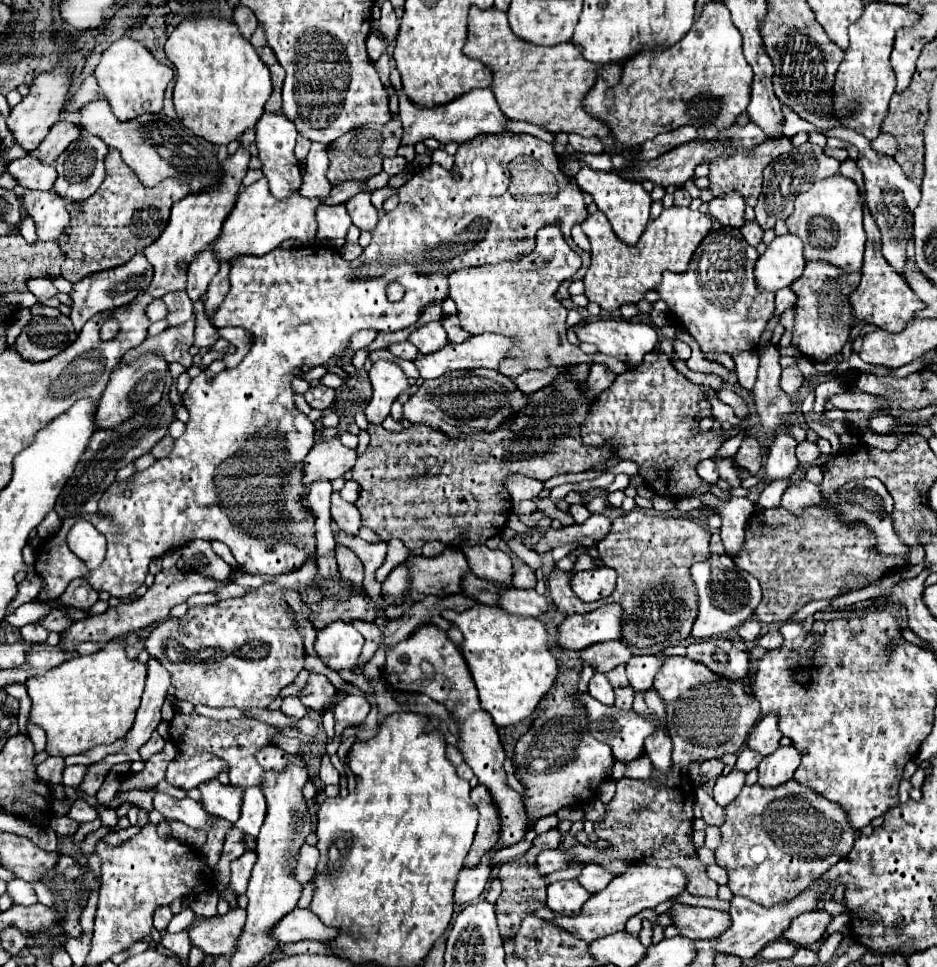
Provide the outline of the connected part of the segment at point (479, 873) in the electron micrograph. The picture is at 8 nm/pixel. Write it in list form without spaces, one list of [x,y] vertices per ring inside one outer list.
[[[501,841],[495,843],[495,847],[481,857],[479,865],[477,867],[463,867],[461,873],[459,873],[459,881],[457,881],[457,887],[455,887],[455,903],[457,905],[465,905],[465,903],[471,903],[475,901],[477,897],[483,895],[489,879],[491,879],[491,869],[493,869],[493,863],[491,863],[491,853],[493,851],[499,851],[503,849],[505,845]]]

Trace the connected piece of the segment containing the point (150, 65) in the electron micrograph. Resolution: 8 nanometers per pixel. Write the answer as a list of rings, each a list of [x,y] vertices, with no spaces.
[[[125,35],[103,53],[101,63],[95,69],[95,77],[115,117],[129,121],[141,113],[161,113],[165,89],[173,79],[173,71],[167,65],[161,65],[139,41]]]

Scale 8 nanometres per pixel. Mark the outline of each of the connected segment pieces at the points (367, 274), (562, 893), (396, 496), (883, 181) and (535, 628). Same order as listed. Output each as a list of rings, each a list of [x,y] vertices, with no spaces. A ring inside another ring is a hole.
[[[479,135],[459,145],[453,171],[445,171],[441,165],[431,163],[399,187],[397,209],[379,219],[377,227],[371,231],[373,241],[363,249],[359,259],[345,261],[337,251],[311,245],[297,249],[279,247],[263,257],[237,257],[231,263],[231,291],[213,317],[213,325],[217,329],[247,329],[253,335],[249,355],[245,355],[235,369],[225,369],[213,377],[209,371],[201,371],[191,379],[191,385],[183,395],[183,405],[191,417],[185,433],[175,441],[171,455],[155,461],[149,469],[139,471],[127,481],[115,481],[101,497],[99,511],[83,515],[83,519],[93,523],[93,527],[107,537],[107,555],[97,569],[89,571],[67,547],[65,537],[77,517],[63,521],[59,533],[51,539],[51,547],[47,547],[49,555],[39,563],[45,581],[39,601],[47,603],[59,599],[65,587],[77,577],[87,579],[97,591],[107,591],[117,599],[125,599],[143,585],[151,559],[163,557],[171,547],[183,547],[193,539],[215,539],[229,545],[239,567],[249,575],[281,575],[301,569],[305,561],[315,555],[315,519],[301,503],[301,463],[315,443],[315,427],[307,415],[293,405],[293,369],[303,365],[325,365],[331,355],[353,357],[349,339],[359,329],[407,329],[421,317],[427,305],[441,303],[449,297],[449,273],[479,265],[497,265],[501,261],[517,261],[531,253],[535,233],[555,221],[561,221],[561,231],[567,243],[583,259],[583,267],[575,273],[575,279],[583,279],[591,265],[591,257],[575,245],[571,229],[585,219],[587,211],[583,205],[583,193],[565,177],[549,143],[533,135]],[[393,281],[407,289],[399,303],[389,303],[385,295],[385,287]],[[125,491],[131,495],[127,497]]]
[[[555,881],[547,887],[547,907],[555,913],[579,913],[583,903],[591,897],[577,881]]]
[[[579,365],[569,379],[559,377],[553,385],[531,393],[531,403],[521,411],[517,421],[507,423],[495,433],[479,431],[469,439],[451,439],[427,425],[411,425],[399,433],[387,431],[381,425],[369,425],[369,447],[351,469],[353,479],[361,485],[361,497],[355,505],[361,511],[363,525],[371,527],[381,537],[401,539],[411,551],[423,547],[427,541],[441,541],[445,545],[485,543],[507,525],[511,495],[505,487],[505,479],[509,475],[521,473],[537,481],[547,481],[553,475],[579,473],[609,461],[611,451],[607,451],[607,447],[585,447],[581,443],[579,427],[591,407],[583,393],[587,373],[589,365]]]
[[[835,128],[822,132],[827,138],[839,137],[849,141],[851,145],[855,145],[859,149],[859,161],[857,167],[863,173],[865,179],[865,201],[867,207],[881,231],[881,247],[883,247],[883,257],[887,259],[887,263],[899,273],[905,273],[905,259],[907,259],[907,243],[913,235],[913,211],[921,199],[921,191],[919,187],[905,177],[903,169],[893,161],[893,157],[885,157],[879,155],[871,149],[871,141],[865,139],[863,135],[859,135],[857,131],[848,128]]]
[[[481,603],[461,613],[447,609],[441,617],[455,623],[463,633],[459,651],[479,687],[481,709],[493,717],[493,723],[497,727],[507,727],[531,717],[559,671],[557,659],[547,645],[545,625],[539,619],[511,615],[501,607]]]

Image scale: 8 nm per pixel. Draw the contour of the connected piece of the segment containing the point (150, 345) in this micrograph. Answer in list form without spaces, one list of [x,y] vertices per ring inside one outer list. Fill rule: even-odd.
[[[187,321],[181,327],[169,327],[167,331],[155,335],[155,337],[147,337],[141,347],[131,349],[121,361],[123,363],[131,363],[135,361],[141,353],[145,351],[159,351],[169,363],[177,361],[185,367],[191,367],[193,357],[189,355],[189,347],[193,345],[193,329],[195,329],[195,321]]]

